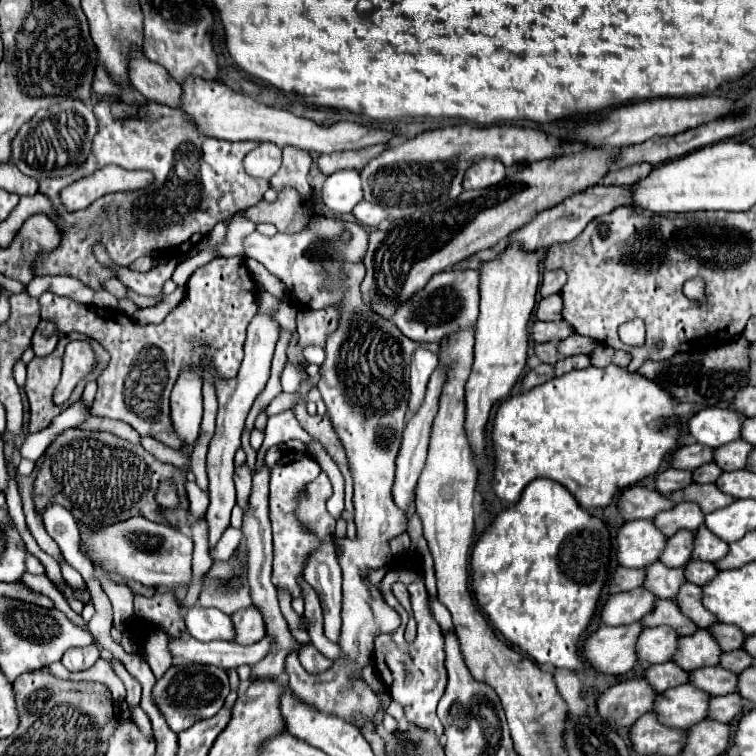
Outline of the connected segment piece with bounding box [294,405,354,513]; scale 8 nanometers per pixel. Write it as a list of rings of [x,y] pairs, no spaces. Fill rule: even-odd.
[[[298,405],[294,409],[294,413],[296,413],[296,419],[300,421],[300,427],[304,431],[308,431],[312,437],[316,437],[326,447],[328,455],[336,461],[338,469],[342,471],[342,475],[346,479],[346,511],[354,513],[354,505],[352,505],[352,487],[354,487],[354,481],[352,481],[348,463],[346,463],[346,451],[342,451],[342,441],[336,435],[330,419],[324,419],[320,415],[312,417],[312,415],[308,415],[306,407],[302,407],[302,405]]]

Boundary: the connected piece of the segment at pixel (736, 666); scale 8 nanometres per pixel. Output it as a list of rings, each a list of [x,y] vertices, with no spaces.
[[[742,649],[722,653],[722,661],[720,661],[722,667],[726,667],[726,669],[730,669],[734,673],[742,673],[752,663],[754,663],[754,659],[750,659],[750,655],[746,655],[746,651],[742,651]]]

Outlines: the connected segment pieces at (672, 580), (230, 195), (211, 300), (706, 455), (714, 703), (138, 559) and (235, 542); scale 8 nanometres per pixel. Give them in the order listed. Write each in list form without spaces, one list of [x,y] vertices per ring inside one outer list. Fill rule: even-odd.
[[[656,561],[650,567],[646,567],[644,587],[650,589],[660,599],[674,599],[684,581],[686,581],[686,575],[682,567],[672,569],[672,567],[666,567],[662,561]]]
[[[102,99],[94,105],[94,115],[100,123],[100,129],[92,143],[92,155],[86,159],[86,163],[74,171],[74,175],[56,177],[56,179],[42,179],[38,193],[46,195],[52,201],[52,207],[62,221],[60,231],[60,245],[58,249],[50,253],[38,255],[38,261],[34,263],[32,271],[36,277],[44,275],[70,275],[80,279],[84,285],[88,285],[94,291],[102,291],[104,281],[116,277],[114,267],[102,267],[98,259],[94,257],[92,247],[96,243],[102,243],[108,249],[110,259],[116,267],[128,267],[132,261],[136,261],[142,255],[160,255],[164,251],[164,257],[178,251],[182,243],[186,243],[186,253],[194,243],[204,239],[212,227],[232,217],[234,213],[248,209],[262,201],[264,193],[268,191],[268,181],[264,179],[252,179],[244,173],[242,159],[246,153],[250,153],[260,141],[220,141],[216,137],[202,135],[196,123],[182,111],[170,109],[160,103],[148,103],[144,115],[136,111],[128,117],[114,117],[112,115],[112,103],[118,103],[114,99]],[[178,151],[184,155],[184,161],[188,161],[188,177],[180,179],[174,171],[174,161]],[[104,165],[120,165],[122,169],[130,171],[150,171],[154,177],[154,183],[142,189],[142,211],[140,211],[140,191],[122,191],[122,193],[110,193],[100,199],[96,199],[92,205],[88,205],[82,211],[68,213],[64,207],[60,207],[58,193],[62,187],[74,183],[76,179],[86,177],[86,173],[94,173],[102,169]]]
[[[216,257],[192,273],[184,301],[158,325],[142,327],[132,323],[126,315],[116,315],[122,313],[118,309],[82,305],[54,293],[44,293],[40,297],[40,311],[42,319],[54,321],[60,333],[80,331],[90,335],[110,353],[110,363],[96,380],[92,415],[126,421],[140,435],[150,435],[168,447],[182,447],[182,441],[174,431],[164,431],[170,411],[170,391],[180,377],[180,371],[186,367],[192,367],[192,371],[200,373],[204,379],[210,377],[210,369],[206,369],[208,361],[212,361],[212,369],[218,377],[230,379],[238,373],[244,357],[242,347],[246,329],[256,315],[254,293],[256,285],[242,259]]]
[[[700,443],[680,447],[672,455],[672,467],[676,467],[676,469],[694,471],[700,465],[706,465],[706,463],[712,463],[712,461],[714,461],[714,449],[706,447],[706,445],[700,445]]]
[[[724,695],[724,697],[712,697],[710,699],[710,719],[730,723],[734,717],[742,715],[744,709],[744,699],[742,695]]]
[[[134,517],[112,527],[104,527],[102,531],[92,531],[88,527],[80,527],[82,541],[94,561],[100,563],[102,569],[120,573],[124,577],[140,581],[142,585],[164,585],[170,591],[178,587],[190,587],[192,583],[192,539],[180,533],[174,527],[152,523],[144,517]]]
[[[228,527],[224,531],[222,539],[218,541],[216,549],[210,553],[212,559],[222,559],[224,561],[226,557],[230,557],[236,551],[236,547],[240,545],[240,541],[242,541],[242,531],[240,529],[234,529],[234,527]]]

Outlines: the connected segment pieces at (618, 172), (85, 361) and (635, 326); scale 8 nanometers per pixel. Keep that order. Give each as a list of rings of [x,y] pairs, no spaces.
[[[636,163],[636,165],[630,165],[630,167],[614,169],[614,171],[608,171],[608,175],[604,177],[604,185],[620,185],[620,187],[634,185],[640,179],[644,179],[650,171],[652,171],[650,163]]]
[[[72,341],[66,347],[62,381],[58,383],[58,387],[54,391],[54,405],[62,405],[70,397],[76,383],[86,377],[86,373],[92,369],[92,365],[94,365],[94,353],[86,345],[86,341]]]
[[[632,319],[628,323],[624,323],[620,329],[620,339],[628,345],[642,345],[644,343],[644,323],[642,319]]]

